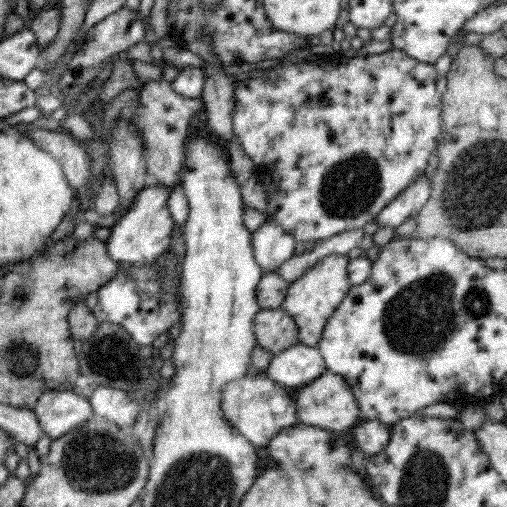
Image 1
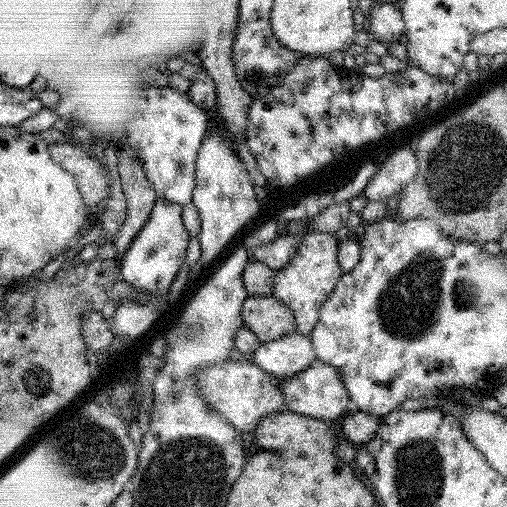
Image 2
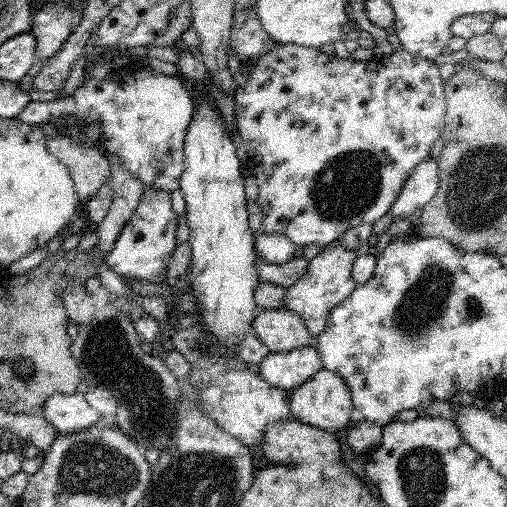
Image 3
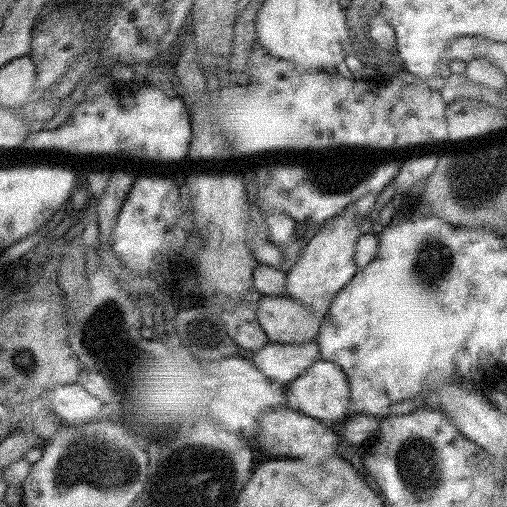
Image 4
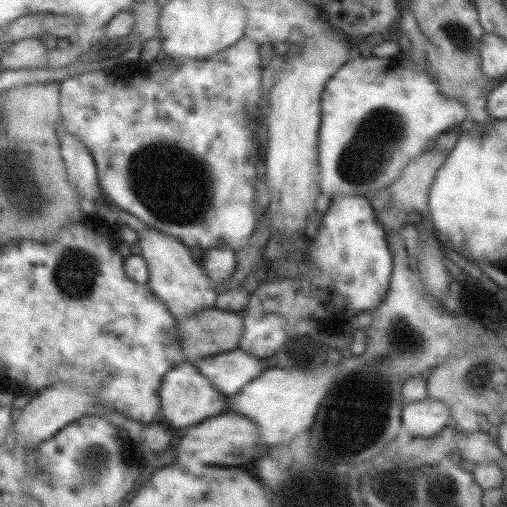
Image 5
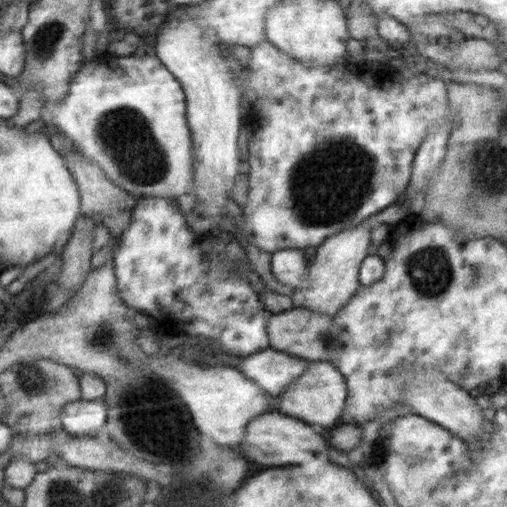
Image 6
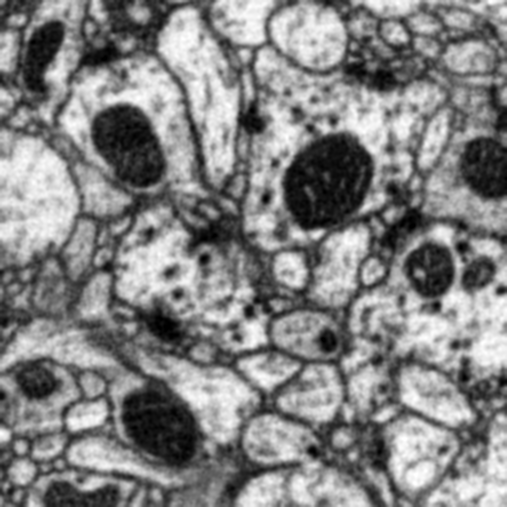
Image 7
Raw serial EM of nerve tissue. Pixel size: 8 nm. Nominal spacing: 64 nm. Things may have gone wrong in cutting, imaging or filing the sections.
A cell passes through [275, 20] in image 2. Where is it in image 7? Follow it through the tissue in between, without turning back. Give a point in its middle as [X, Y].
[313, 33]

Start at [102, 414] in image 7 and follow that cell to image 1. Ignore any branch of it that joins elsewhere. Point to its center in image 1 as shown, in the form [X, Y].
[59, 412]

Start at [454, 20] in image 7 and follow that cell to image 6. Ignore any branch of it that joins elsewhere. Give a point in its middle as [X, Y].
[474, 26]

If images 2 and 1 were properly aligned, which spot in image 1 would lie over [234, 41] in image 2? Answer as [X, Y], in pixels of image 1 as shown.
[224, 28]

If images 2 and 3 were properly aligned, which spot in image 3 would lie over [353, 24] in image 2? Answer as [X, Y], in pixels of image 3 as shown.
[343, 11]

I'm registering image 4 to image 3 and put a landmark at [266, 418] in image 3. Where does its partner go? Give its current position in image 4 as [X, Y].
[266, 409]

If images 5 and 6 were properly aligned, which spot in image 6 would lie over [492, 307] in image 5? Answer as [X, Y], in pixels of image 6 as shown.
[14, 307]

